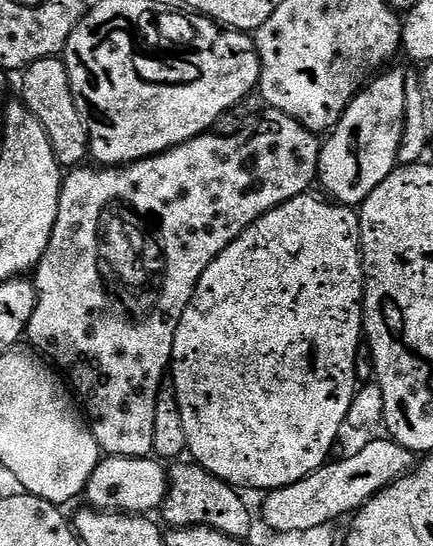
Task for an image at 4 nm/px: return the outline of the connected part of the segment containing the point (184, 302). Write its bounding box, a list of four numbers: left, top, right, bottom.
[26,111,319,457]

